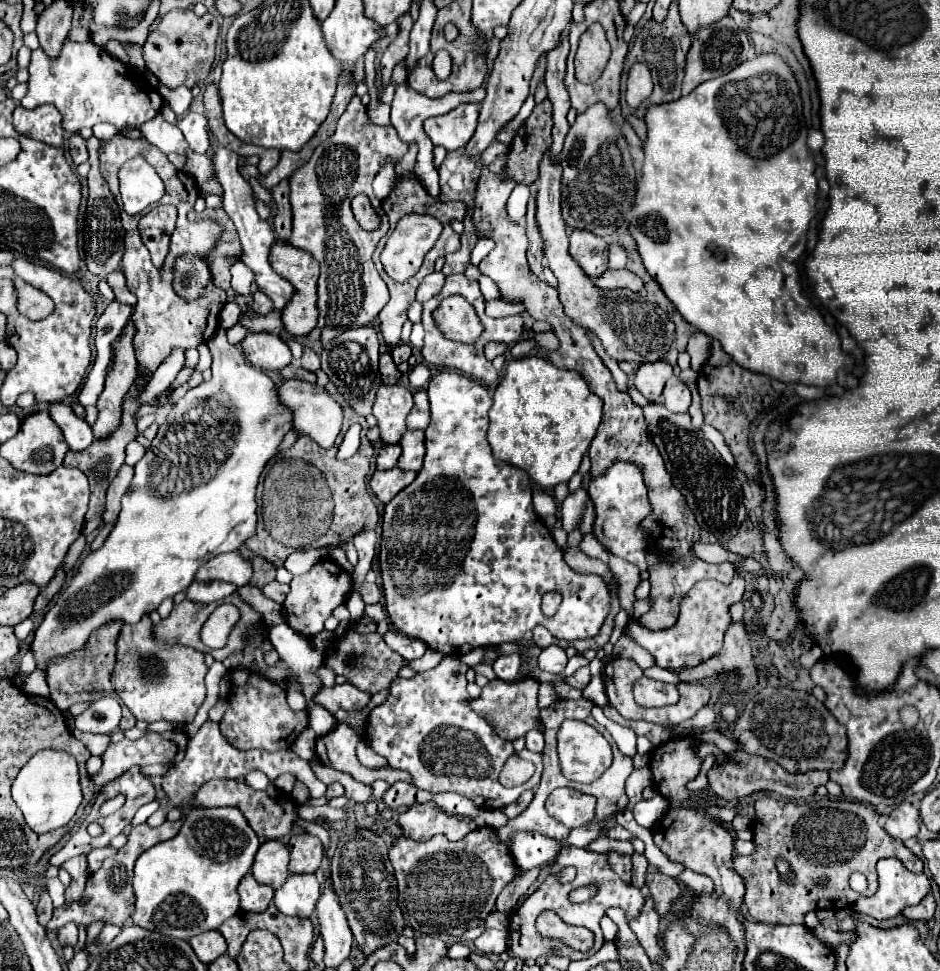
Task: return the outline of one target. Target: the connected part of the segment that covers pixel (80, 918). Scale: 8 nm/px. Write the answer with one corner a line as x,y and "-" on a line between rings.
179,819
179,821
175,821
175,823
165,821
161,827
155,827
155,829
149,827
147,823
143,823
143,825
139,825
139,827
133,827
131,833
129,833
129,843
127,843
123,849
119,849
119,853
117,853
115,857
105,859
105,861
103,861
103,867
101,867
99,871
95,871
95,873
89,875
87,887
85,887
82,898
89,897
91,901
89,901
87,905
81,905
81,903
77,901
77,903
63,905
63,907
55,909
53,921
51,921
47,927
49,927
51,931
57,931
57,929
61,929
65,923
69,923
69,921
75,921
77,925
85,926
93,923
93,921
99,921
99,919
103,919
103,921
107,921
107,923
123,925
123,923
127,921
127,917
131,917
131,913
135,911
135,903
133,903
135,897
133,897
133,889
131,889
129,879
131,879
133,865
135,865
137,857
139,857
141,853
145,853
147,849
151,849
153,845
157,845
157,843
161,843
161,841
167,841
167,839
173,839
173,837
179,833
181,827
183,827
183,819

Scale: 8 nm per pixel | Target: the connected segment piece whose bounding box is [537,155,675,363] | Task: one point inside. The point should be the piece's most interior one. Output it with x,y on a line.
631,329

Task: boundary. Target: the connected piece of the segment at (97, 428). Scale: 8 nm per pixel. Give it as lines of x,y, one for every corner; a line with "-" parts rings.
129,323
125,331
131,333
131,337
127,337
127,341
123,341
123,345
119,345
119,357
115,357
115,369
111,369
111,373
107,373
105,389
97,401
99,419
93,425
93,433
97,439
107,439
113,431
119,429
123,401
137,379
135,349
131,343
133,335
135,335
133,323

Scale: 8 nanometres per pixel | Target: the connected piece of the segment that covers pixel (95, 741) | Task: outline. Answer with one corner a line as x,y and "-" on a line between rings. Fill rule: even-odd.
73,729
73,735
93,753
93,755
101,755
105,753
111,737
109,735
95,735
95,733
81,733
77,729

